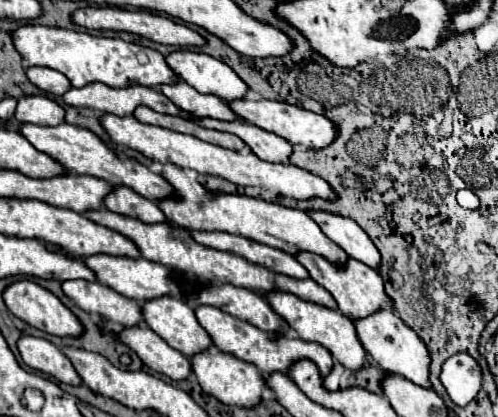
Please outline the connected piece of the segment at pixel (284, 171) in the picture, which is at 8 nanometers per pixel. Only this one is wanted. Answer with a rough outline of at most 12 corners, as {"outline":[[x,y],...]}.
{"outline":[[102,114],[110,138],[164,164],[262,186],[334,198],[316,174],[188,134]]}

